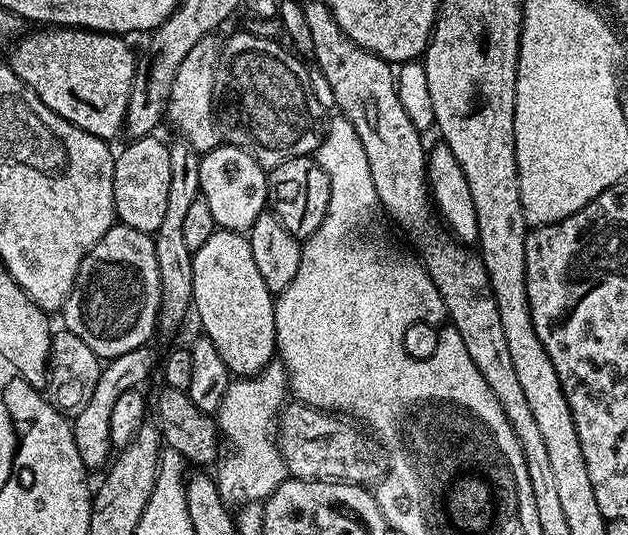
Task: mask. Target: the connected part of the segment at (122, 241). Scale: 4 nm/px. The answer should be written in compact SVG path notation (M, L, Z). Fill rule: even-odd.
M115 224L107 233L99 239L96 244L90 248L83 256L83 260L77 269L77 279L73 285L73 291L69 293L69 298L66 300L63 307L63 315L65 314L64 329L69 330L75 336L79 336L79 340L83 340L83 344L87 344L87 348L91 348L97 353L98 358L108 360L123 356L123 352L131 352L131 348L139 348L146 345L150 341L153 330L158 329L157 313L161 307L161 281L159 280L159 260L155 260L155 244L153 243L154 235L144 234L130 226Z

